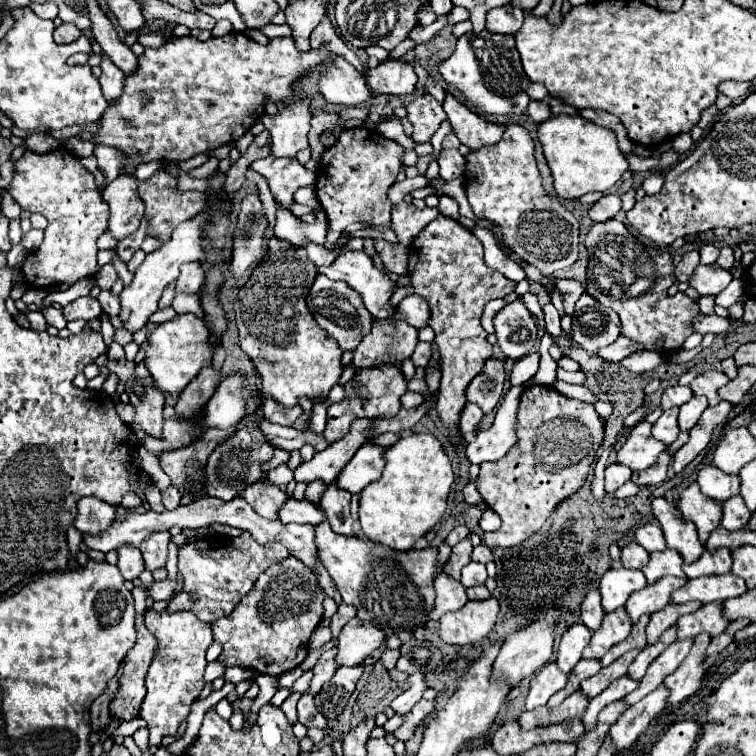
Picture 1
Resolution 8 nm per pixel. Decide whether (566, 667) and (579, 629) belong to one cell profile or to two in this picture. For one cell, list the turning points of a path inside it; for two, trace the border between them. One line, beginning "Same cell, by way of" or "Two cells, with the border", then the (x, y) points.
Same cell, by way of (566, 648)

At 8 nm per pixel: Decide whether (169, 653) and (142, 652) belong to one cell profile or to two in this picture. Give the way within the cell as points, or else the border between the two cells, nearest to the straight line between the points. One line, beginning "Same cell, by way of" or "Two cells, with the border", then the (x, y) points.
Two cells, with the border (139, 717), (140, 706), (143, 704), (143, 699), (145, 698), (147, 692), (145, 687), (145, 679), (148, 673), (148, 668), (152, 663), (153, 657)

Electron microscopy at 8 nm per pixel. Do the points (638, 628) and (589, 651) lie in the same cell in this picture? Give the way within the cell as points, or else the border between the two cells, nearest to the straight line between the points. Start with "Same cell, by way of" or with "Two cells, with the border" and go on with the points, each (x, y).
Two cells, with the border (614, 646), (616, 646), (616, 644), (619, 644), (622, 640), (628, 638), (633, 625)

